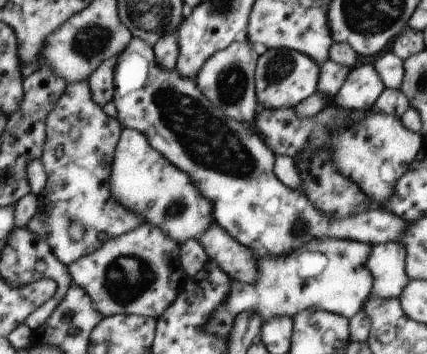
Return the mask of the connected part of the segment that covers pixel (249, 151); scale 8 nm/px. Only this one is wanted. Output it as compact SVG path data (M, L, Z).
M130 39L128 47L118 55L112 103L116 105L116 121L122 129L140 131L160 155L180 171L192 175L204 199L210 199L212 205L216 203L216 223L228 235L240 239L252 255L256 251L256 257L284 255L314 237L340 237L370 245L396 243L410 227L400 215L382 209L338 221L330 221L318 213L298 189L290 189L276 179L276 153L254 127L244 127L244 123L216 111L192 79L182 79L176 71L160 69L152 47L142 39Z

